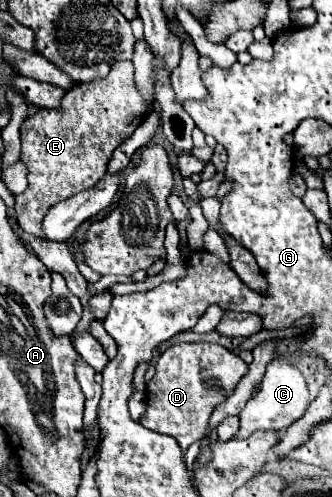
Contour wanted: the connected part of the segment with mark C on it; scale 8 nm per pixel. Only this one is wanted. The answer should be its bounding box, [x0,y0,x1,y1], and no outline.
[237,357,309,439]

